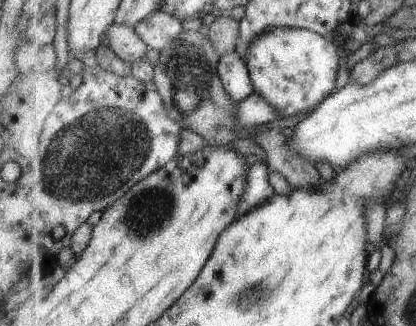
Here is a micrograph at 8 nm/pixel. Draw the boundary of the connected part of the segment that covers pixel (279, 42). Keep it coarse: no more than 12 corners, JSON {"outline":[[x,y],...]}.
{"outline":[[269,30],[246,53],[254,91],[278,119],[335,92],[328,36]]}

